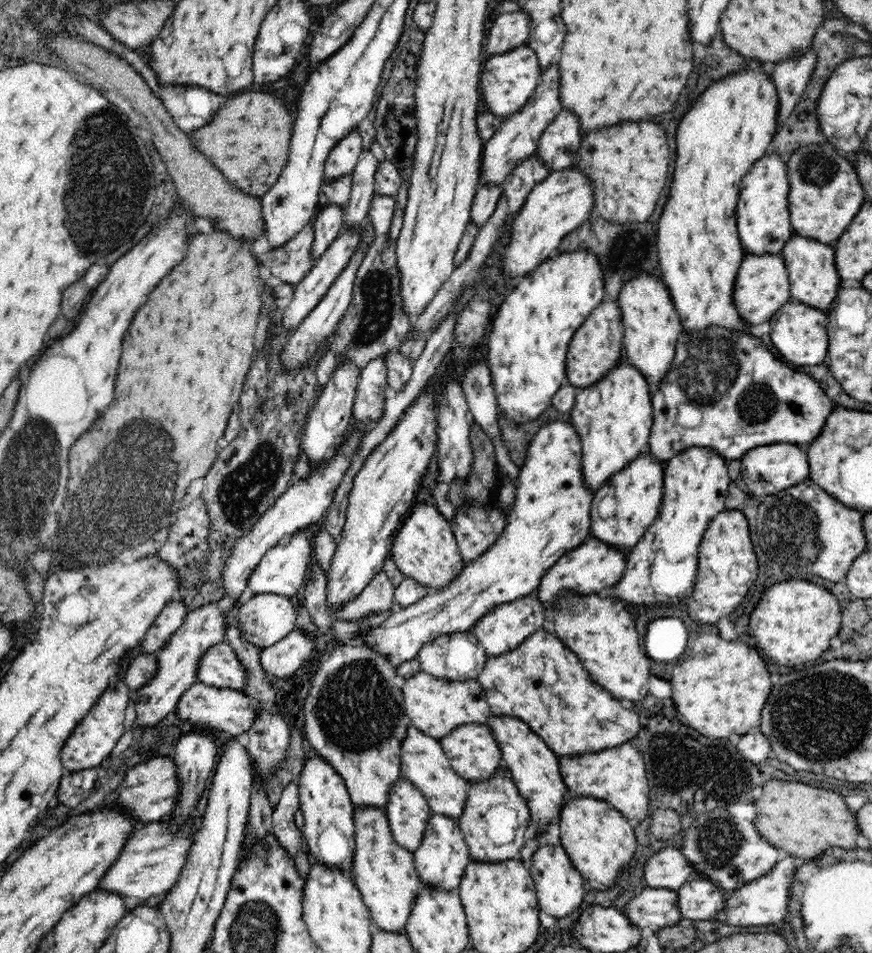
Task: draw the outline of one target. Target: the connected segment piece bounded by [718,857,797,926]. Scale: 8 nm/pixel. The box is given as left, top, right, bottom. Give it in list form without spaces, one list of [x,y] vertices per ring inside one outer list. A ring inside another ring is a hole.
[[[784,858],[777,862],[768,874],[762,875],[752,882],[747,882],[733,892],[729,892],[726,908],[718,918],[724,923],[730,924],[730,926],[768,926],[768,924],[776,924],[776,922],[784,920],[786,914],[788,914],[790,886],[792,886],[796,868],[792,858]]]

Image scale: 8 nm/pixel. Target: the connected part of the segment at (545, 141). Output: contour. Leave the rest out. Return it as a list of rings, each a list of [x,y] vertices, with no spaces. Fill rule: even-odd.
[[[562,109],[544,130],[534,154],[549,170],[560,171],[574,165],[582,139],[578,119]]]

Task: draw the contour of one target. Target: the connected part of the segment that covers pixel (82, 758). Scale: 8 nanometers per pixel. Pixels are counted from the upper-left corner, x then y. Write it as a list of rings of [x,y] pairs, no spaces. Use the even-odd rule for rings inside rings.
[[[116,680],[98,698],[96,706],[75,726],[72,734],[67,738],[61,750],[61,763],[69,771],[88,770],[96,768],[104,758],[109,758],[112,748],[116,746],[120,736],[124,734],[124,712],[133,696],[132,691],[125,682]]]

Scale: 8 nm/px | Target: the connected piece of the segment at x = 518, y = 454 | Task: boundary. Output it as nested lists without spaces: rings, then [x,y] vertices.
[[[550,406],[538,418],[524,422],[524,424],[515,424],[515,422],[508,420],[503,412],[499,411],[496,423],[500,427],[500,437],[502,437],[504,447],[508,449],[511,461],[520,467],[526,460],[528,444],[534,438],[534,434],[538,432],[538,429],[554,421],[570,422],[570,417],[570,413],[559,412],[556,408]]]

